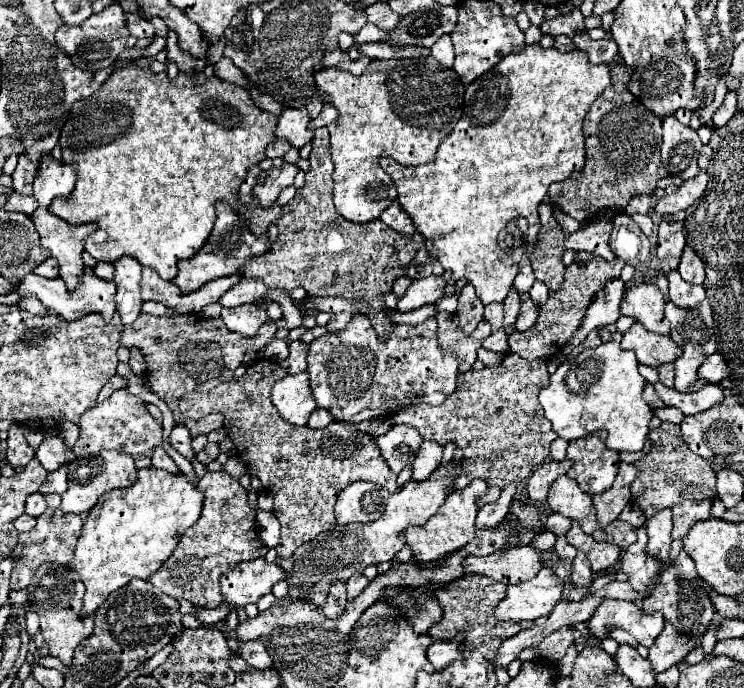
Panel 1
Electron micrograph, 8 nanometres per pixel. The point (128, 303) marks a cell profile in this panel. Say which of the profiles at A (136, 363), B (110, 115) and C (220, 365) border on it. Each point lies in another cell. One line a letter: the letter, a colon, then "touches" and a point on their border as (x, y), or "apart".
A: apart
B: touches (129, 256)
C: touches (134, 320)

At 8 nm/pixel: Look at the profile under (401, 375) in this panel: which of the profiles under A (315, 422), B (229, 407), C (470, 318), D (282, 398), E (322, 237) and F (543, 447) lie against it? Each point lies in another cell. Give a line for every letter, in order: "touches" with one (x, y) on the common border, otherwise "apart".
A: touches (328, 410)
B: touches (346, 421)
C: apart
D: touches (311, 389)
E: touches (376, 329)
F: touches (431, 404)

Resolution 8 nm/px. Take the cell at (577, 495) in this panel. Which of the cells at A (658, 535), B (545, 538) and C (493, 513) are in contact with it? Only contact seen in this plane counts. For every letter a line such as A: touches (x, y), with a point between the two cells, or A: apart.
A: apart
B: apart
C: apart

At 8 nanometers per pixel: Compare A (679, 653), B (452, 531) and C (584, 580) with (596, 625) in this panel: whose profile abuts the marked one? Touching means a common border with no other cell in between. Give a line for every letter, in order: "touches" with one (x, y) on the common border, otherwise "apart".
A: touches (658, 634)
B: apart
C: apart

